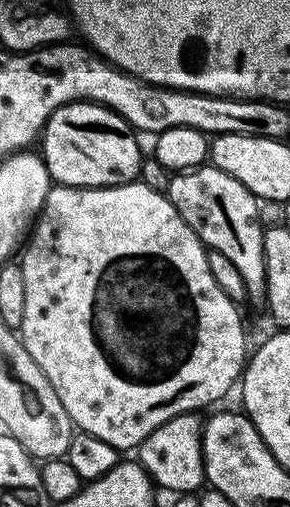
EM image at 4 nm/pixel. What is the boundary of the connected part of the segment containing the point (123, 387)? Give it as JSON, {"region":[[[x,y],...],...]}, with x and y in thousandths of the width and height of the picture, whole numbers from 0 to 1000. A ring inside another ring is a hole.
{"region":[[[497,359],[414,363],[410,367],[383,367],[379,371],[214,371],[207,367],[183,367],[172,369],[155,402],[145,406],[121,440],[110,444],[107,462],[110,458],[114,467],[103,469],[100,483],[90,485],[72,513],[66,511],[66,527],[72,531],[72,611],[66,617],[72,647],[66,645],[66,661],[72,665],[72,679],[93,690],[93,698],[107,698],[107,706],[121,706],[121,722],[134,722],[134,730],[148,730],[148,738],[162,746],[162,753],[176,753],[190,777],[203,777],[203,793],[217,793],[238,826],[252,830],[276,850],[300,856],[328,856],[328,864],[355,864],[355,872],[369,872],[410,888],[431,888],[431,884],[469,886],[486,870],[510,864],[562,832],[576,832],[586,821],[697,809],[693,805],[714,803],[717,797],[734,797],[745,789],[769,787],[786,777],[790,763],[803,755],[807,763],[834,748],[838,728],[852,716],[852,692],[845,694],[845,647],[831,641],[831,615],[803,602],[800,588],[762,570],[762,560],[748,554],[748,544],[734,538],[731,525],[721,523],[724,499],[714,495],[707,483],[693,479],[693,473],[672,462],[672,454],[659,454],[659,446],[617,422],[617,414],[603,414],[603,406],[583,396],[579,385],[566,377],[507,367]]]}

